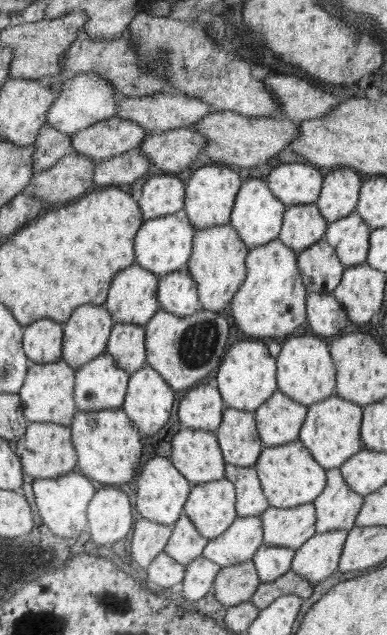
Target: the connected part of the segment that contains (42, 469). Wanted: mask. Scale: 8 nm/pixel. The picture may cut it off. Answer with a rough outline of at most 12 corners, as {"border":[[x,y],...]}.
{"border":[[29,422],[17,455],[34,479],[73,472],[69,426]]}

